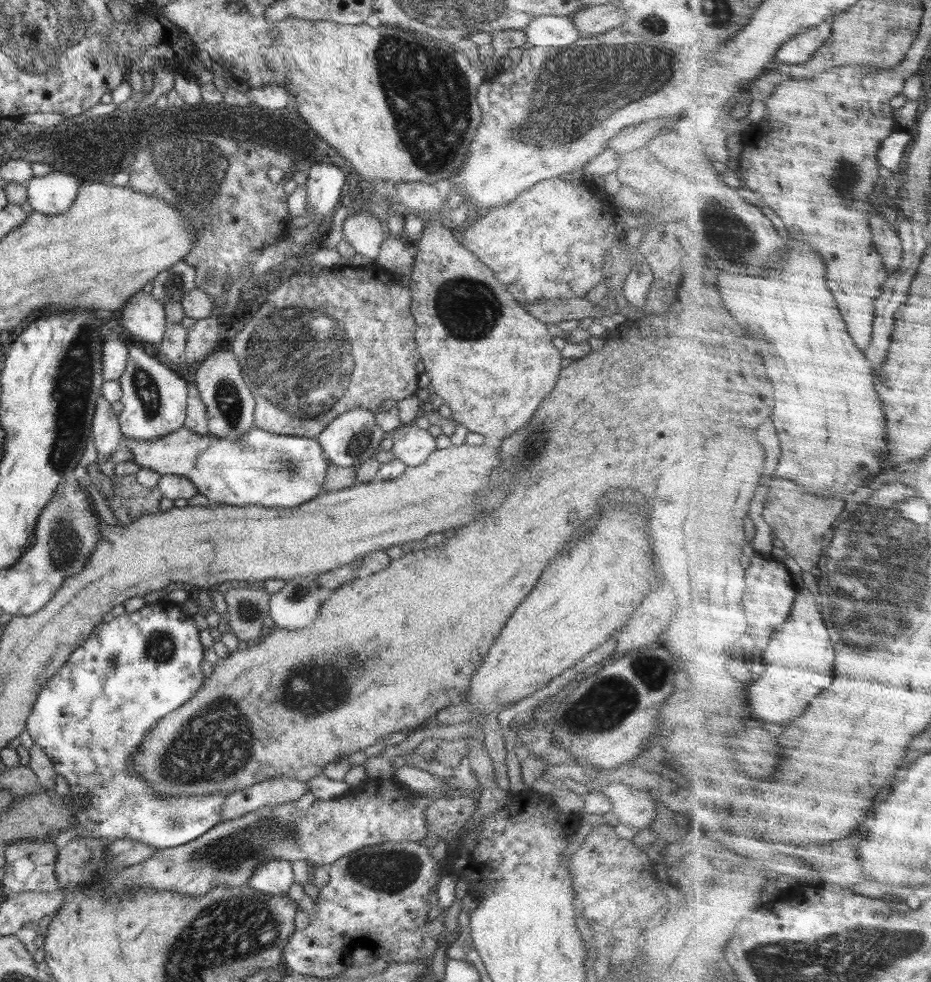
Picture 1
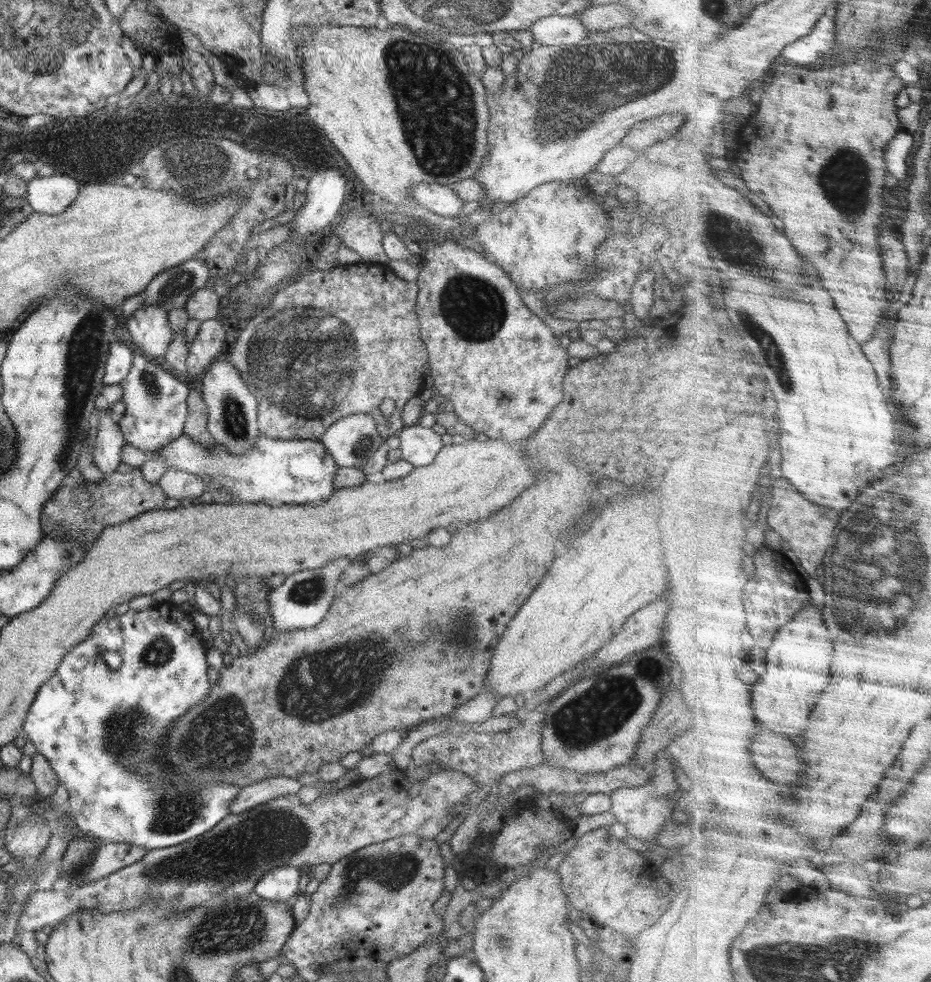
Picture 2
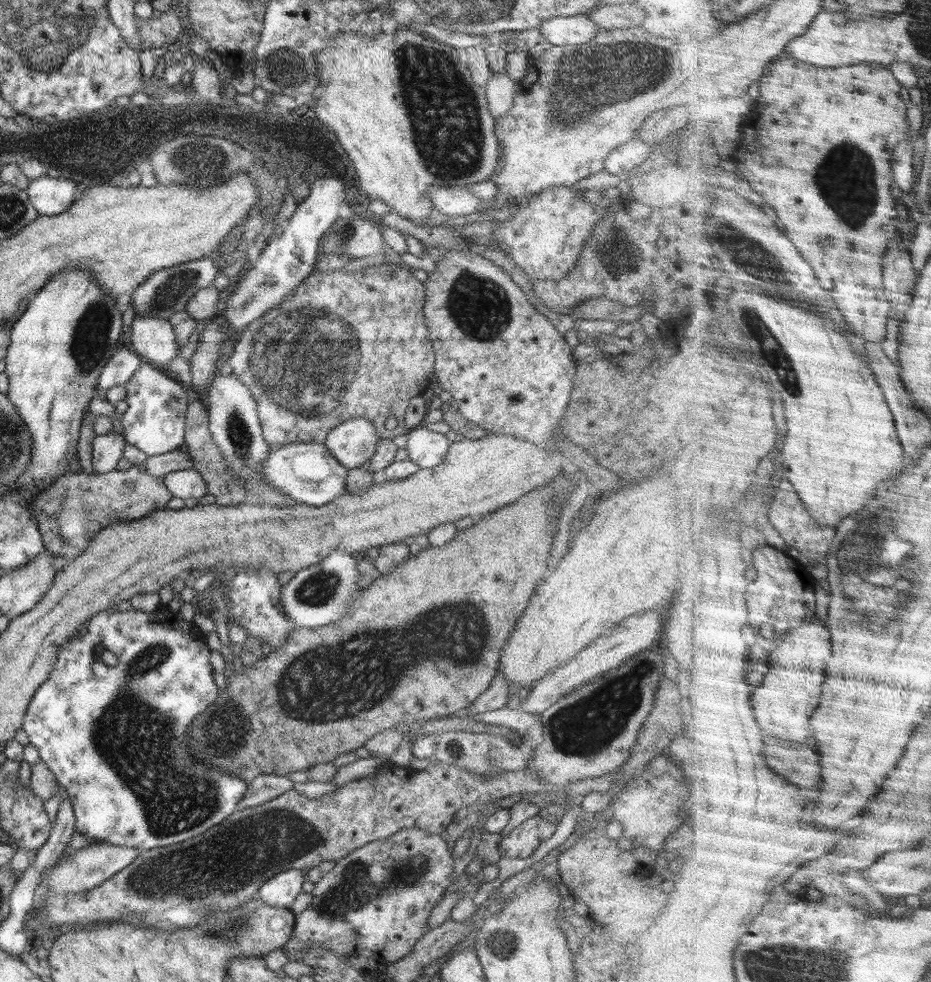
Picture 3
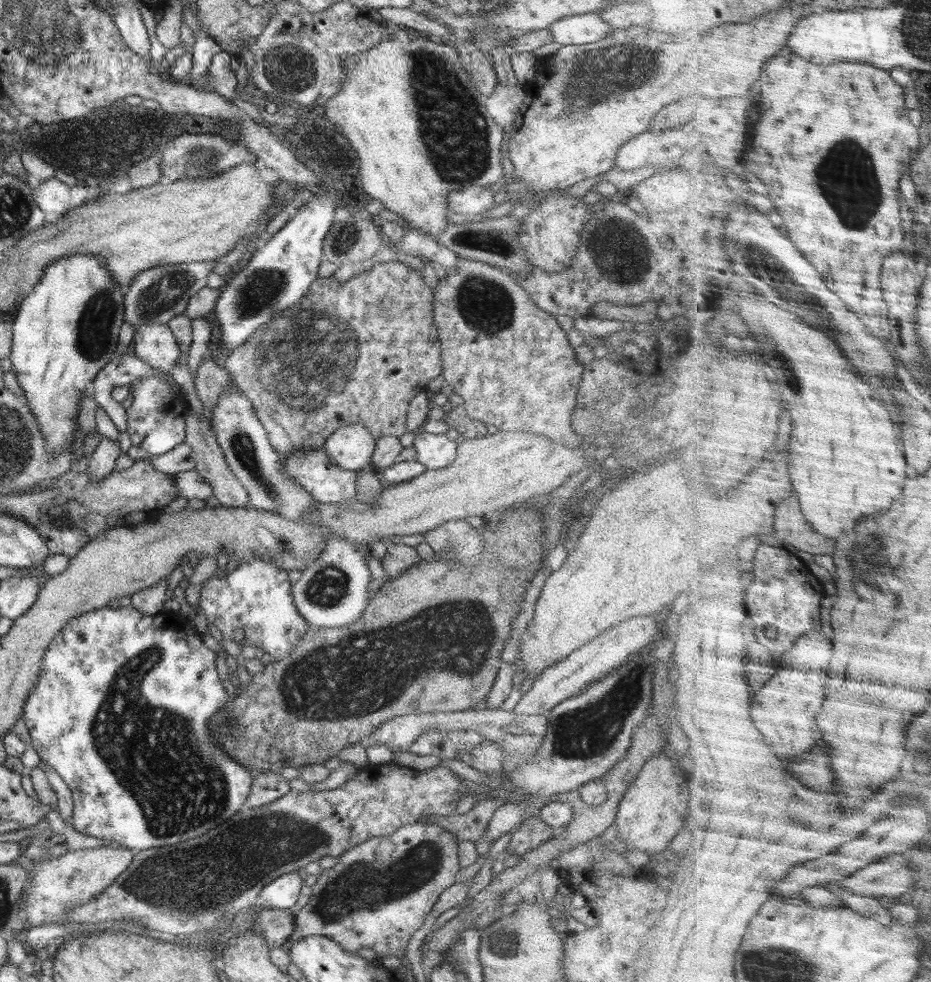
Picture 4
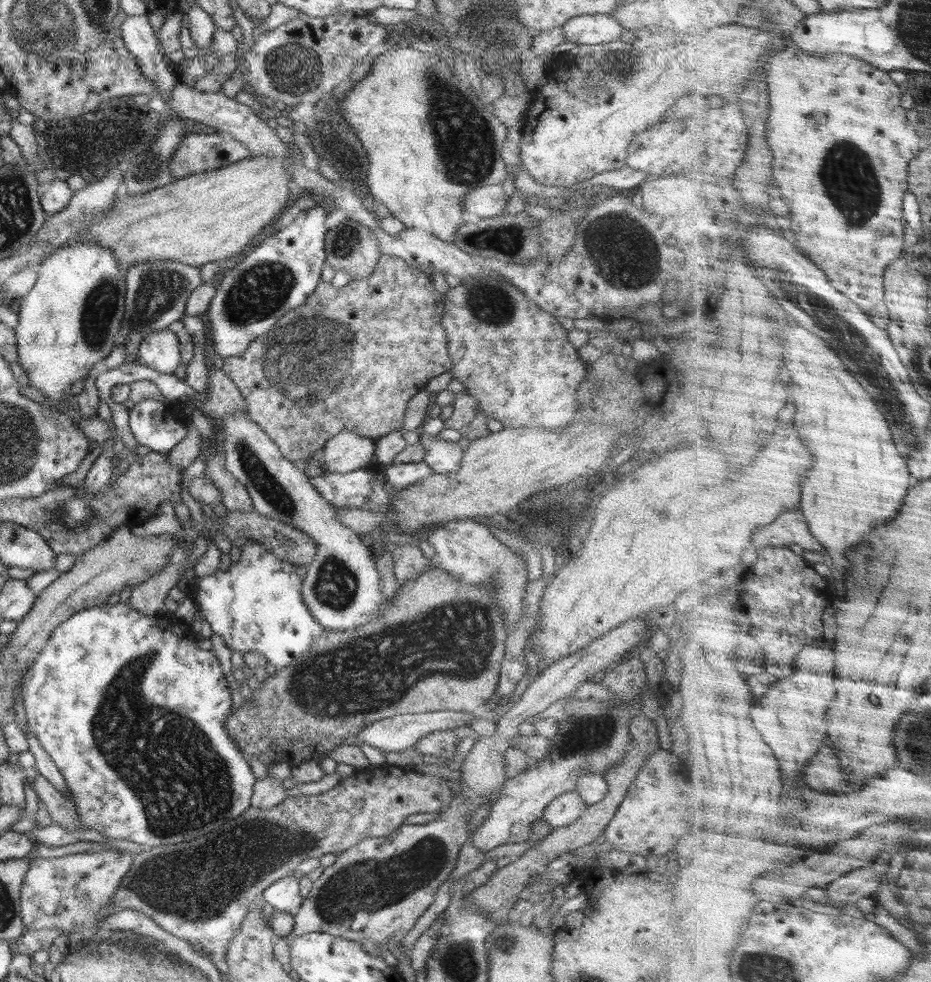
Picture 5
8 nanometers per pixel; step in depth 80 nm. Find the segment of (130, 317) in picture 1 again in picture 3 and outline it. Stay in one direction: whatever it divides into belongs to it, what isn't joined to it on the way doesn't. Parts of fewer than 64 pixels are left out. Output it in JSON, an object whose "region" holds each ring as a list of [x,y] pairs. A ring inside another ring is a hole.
{"region":[[[134,317],[130,331],[134,352],[150,365],[166,366],[171,358],[180,354],[180,346],[168,319]]]}

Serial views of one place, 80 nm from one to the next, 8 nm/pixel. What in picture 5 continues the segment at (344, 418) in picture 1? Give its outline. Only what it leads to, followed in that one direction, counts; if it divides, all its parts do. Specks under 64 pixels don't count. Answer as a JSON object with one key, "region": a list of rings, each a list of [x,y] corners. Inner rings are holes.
{"region":[[[342,431],[330,437],[319,456],[325,471],[345,473],[367,468],[372,454],[375,454],[375,446],[369,438]]]}

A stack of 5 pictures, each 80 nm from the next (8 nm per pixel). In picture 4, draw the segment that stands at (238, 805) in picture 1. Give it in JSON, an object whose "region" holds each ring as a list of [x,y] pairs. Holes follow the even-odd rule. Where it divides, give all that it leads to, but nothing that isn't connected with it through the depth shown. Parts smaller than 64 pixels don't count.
{"region":[[[258,773],[254,775],[251,791],[245,807],[257,807],[276,800],[291,791],[289,782],[280,773]]]}

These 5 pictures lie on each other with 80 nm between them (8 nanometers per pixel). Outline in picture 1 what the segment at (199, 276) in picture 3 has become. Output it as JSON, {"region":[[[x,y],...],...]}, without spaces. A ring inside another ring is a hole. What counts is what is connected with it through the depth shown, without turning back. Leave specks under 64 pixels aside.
{"region":[[[183,260],[173,264],[168,270],[160,272],[153,280],[152,298],[160,304],[166,300],[180,302],[185,292],[197,287],[196,269]]]}

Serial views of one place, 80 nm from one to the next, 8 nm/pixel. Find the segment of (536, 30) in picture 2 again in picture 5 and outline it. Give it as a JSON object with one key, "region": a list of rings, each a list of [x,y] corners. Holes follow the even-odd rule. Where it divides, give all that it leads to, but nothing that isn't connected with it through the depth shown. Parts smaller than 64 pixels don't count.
{"region":[[[609,14],[580,15],[562,26],[565,40],[578,45],[597,45],[618,40],[626,30]]]}

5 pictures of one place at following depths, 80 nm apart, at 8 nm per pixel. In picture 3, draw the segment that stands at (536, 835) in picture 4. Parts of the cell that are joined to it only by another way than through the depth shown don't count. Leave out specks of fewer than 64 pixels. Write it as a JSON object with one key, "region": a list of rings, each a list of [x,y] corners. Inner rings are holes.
{"region":[[[535,815],[518,825],[508,836],[502,837],[498,850],[502,857],[528,858],[540,842],[554,834],[556,825],[543,816]]]}

